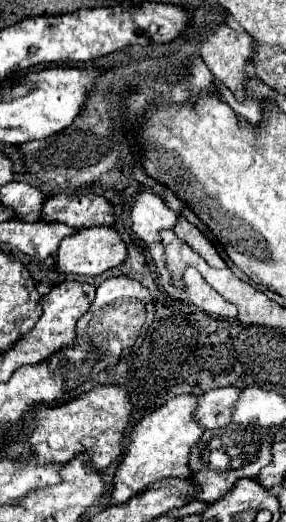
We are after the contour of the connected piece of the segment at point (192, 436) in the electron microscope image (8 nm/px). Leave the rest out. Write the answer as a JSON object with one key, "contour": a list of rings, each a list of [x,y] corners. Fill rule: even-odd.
{"contour":[[[176,396],[154,412],[142,416],[138,424],[128,432],[126,452],[114,472],[114,486],[110,492],[110,504],[124,504],[134,494],[146,490],[154,480],[162,478],[190,478],[188,454],[190,448],[200,440],[202,428],[194,422],[196,396]]]}

